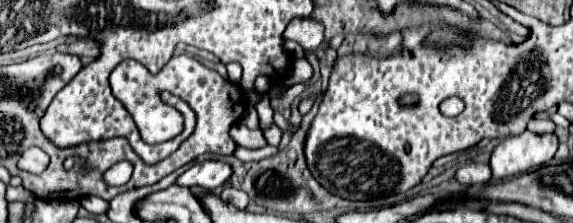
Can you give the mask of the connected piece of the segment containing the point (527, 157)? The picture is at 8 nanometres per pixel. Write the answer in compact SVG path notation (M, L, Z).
M525 130L519 136L505 138L497 144L491 154L491 172L493 180L509 180L533 168L547 164L557 152L557 136L543 134L537 136Z

